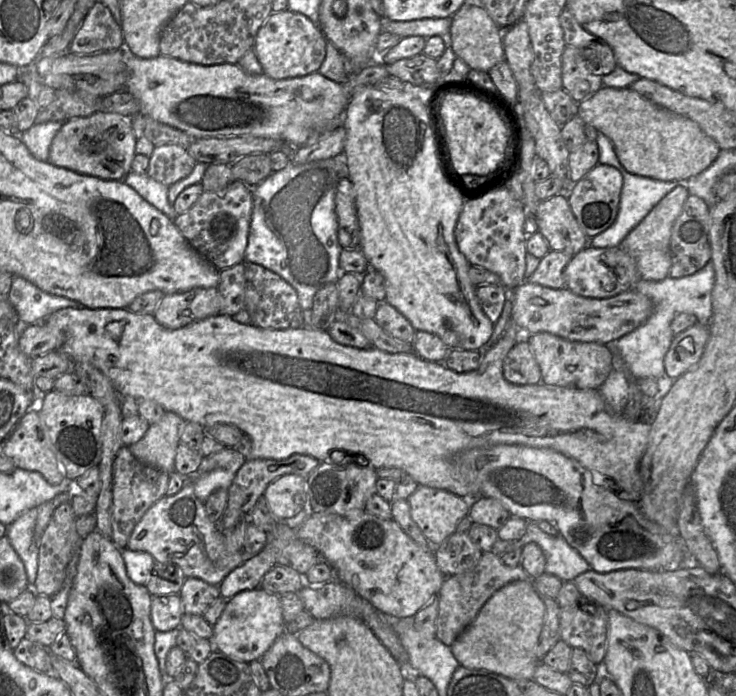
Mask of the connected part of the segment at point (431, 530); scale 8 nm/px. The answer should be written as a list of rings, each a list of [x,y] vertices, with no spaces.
[[[419,485],[406,499],[412,520],[431,547],[455,532],[459,520],[468,516],[470,500],[456,494]]]

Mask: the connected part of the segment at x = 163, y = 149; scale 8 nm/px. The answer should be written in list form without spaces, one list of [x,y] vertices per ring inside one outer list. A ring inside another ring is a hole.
[[[178,145],[155,146],[146,175],[169,187],[188,176],[197,161]]]

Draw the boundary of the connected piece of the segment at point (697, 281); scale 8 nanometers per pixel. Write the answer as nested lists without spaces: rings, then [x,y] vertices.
[[[709,261],[702,269],[694,274],[671,278],[667,277],[660,281],[639,280],[632,290],[637,291],[647,296],[653,303],[653,312],[650,317],[641,326],[619,338],[613,343],[612,347],[623,358],[630,373],[636,379],[652,378],[662,379],[665,376],[664,356],[674,338],[671,330],[671,323],[673,319],[680,313],[691,313],[697,318],[697,323],[708,324],[712,317],[712,289],[715,283],[715,269],[712,261]]]

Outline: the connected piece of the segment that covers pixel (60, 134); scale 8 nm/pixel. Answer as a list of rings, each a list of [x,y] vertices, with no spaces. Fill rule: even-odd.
[[[95,112],[62,124],[51,142],[47,161],[79,174],[120,181],[131,171],[131,163],[136,154],[136,140],[127,116]]]

